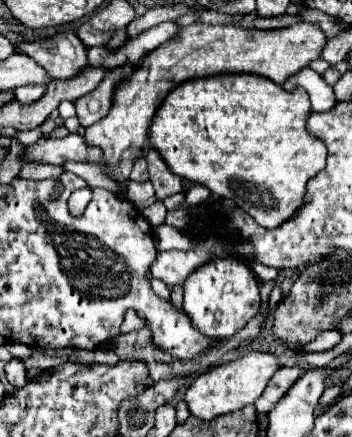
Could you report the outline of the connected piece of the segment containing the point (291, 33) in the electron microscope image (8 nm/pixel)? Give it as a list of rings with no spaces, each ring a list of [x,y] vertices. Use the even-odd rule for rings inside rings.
[[[201,22],[183,26],[175,40],[165,42],[157,50],[153,50],[149,58],[145,58],[123,84],[119,84],[113,96],[111,112],[103,120],[87,128],[85,140],[103,148],[103,166],[107,168],[107,174],[115,182],[125,182],[131,174],[133,160],[139,156],[147,142],[151,118],[173,86],[189,78],[213,76],[221,72],[253,72],[273,80],[275,84],[283,84],[289,76],[307,68],[313,60],[319,60],[325,44],[327,36],[319,28],[319,24],[313,22],[297,22],[293,26],[277,30],[243,28],[237,24],[213,26]]]

